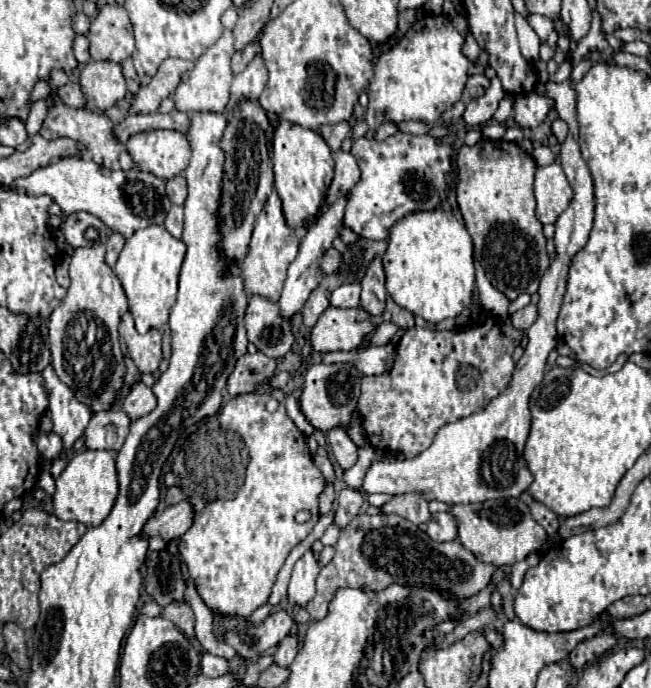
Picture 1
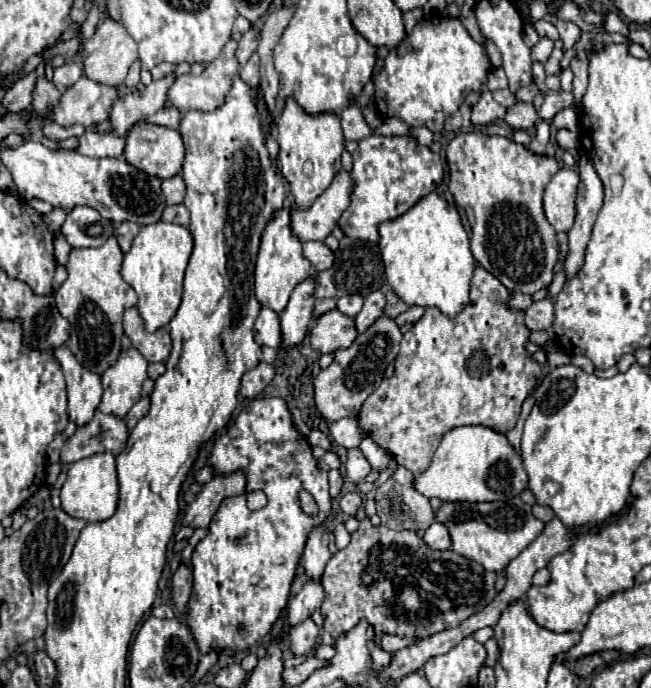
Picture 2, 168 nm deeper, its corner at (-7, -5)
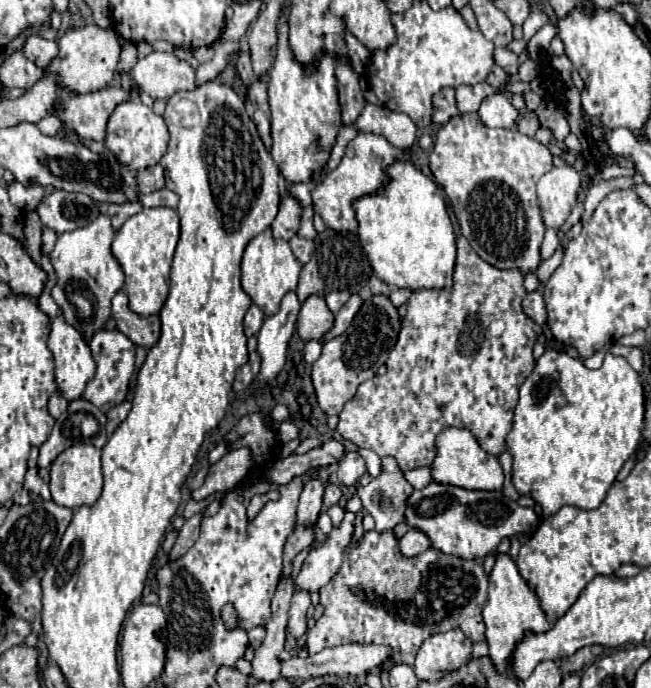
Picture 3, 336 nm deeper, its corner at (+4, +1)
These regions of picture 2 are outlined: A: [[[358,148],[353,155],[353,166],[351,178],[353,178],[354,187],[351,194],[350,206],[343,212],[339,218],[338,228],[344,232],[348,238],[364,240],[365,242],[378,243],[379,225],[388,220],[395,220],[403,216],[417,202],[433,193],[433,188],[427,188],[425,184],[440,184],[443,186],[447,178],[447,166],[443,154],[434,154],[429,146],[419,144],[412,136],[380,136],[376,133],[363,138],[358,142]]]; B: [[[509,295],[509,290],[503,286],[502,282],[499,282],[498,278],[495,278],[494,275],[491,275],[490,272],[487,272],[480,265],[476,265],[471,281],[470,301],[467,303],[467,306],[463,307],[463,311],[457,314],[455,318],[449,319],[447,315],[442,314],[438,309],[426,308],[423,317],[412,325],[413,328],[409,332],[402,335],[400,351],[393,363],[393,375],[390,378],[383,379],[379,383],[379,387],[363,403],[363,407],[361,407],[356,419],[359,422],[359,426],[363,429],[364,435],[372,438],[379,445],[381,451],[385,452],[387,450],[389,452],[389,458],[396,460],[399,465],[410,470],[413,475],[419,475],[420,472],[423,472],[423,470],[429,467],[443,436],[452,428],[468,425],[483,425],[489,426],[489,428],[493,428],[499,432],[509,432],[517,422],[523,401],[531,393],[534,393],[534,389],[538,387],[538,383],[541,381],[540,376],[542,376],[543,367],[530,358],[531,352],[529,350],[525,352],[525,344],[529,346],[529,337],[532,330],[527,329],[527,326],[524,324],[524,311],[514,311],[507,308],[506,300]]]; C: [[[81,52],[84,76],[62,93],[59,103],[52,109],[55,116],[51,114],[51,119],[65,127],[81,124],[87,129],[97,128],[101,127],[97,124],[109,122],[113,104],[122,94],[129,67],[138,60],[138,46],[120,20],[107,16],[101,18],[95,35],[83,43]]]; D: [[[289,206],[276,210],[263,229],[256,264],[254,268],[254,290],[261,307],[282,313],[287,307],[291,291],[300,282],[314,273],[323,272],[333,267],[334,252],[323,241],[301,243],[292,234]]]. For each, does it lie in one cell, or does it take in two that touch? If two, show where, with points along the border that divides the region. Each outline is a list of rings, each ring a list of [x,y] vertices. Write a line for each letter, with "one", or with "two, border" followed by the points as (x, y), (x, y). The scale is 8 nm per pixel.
A: one
B: one
C: two, border (84, 75), (101, 83), (120, 88)
D: two, border (303, 243), (302, 253), (310, 263), (313, 273)

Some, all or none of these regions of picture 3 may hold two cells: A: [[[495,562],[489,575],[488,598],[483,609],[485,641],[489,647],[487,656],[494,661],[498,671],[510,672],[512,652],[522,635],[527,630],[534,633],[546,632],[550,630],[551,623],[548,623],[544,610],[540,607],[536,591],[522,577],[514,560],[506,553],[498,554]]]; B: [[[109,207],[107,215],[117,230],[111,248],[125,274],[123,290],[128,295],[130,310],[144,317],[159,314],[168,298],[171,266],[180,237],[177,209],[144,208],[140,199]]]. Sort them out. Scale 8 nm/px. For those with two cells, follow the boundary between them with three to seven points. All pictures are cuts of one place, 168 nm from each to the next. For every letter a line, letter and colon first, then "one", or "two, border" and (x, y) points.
A: one
B: two, border (142, 206), (139, 211), (132, 215), (117, 230)

